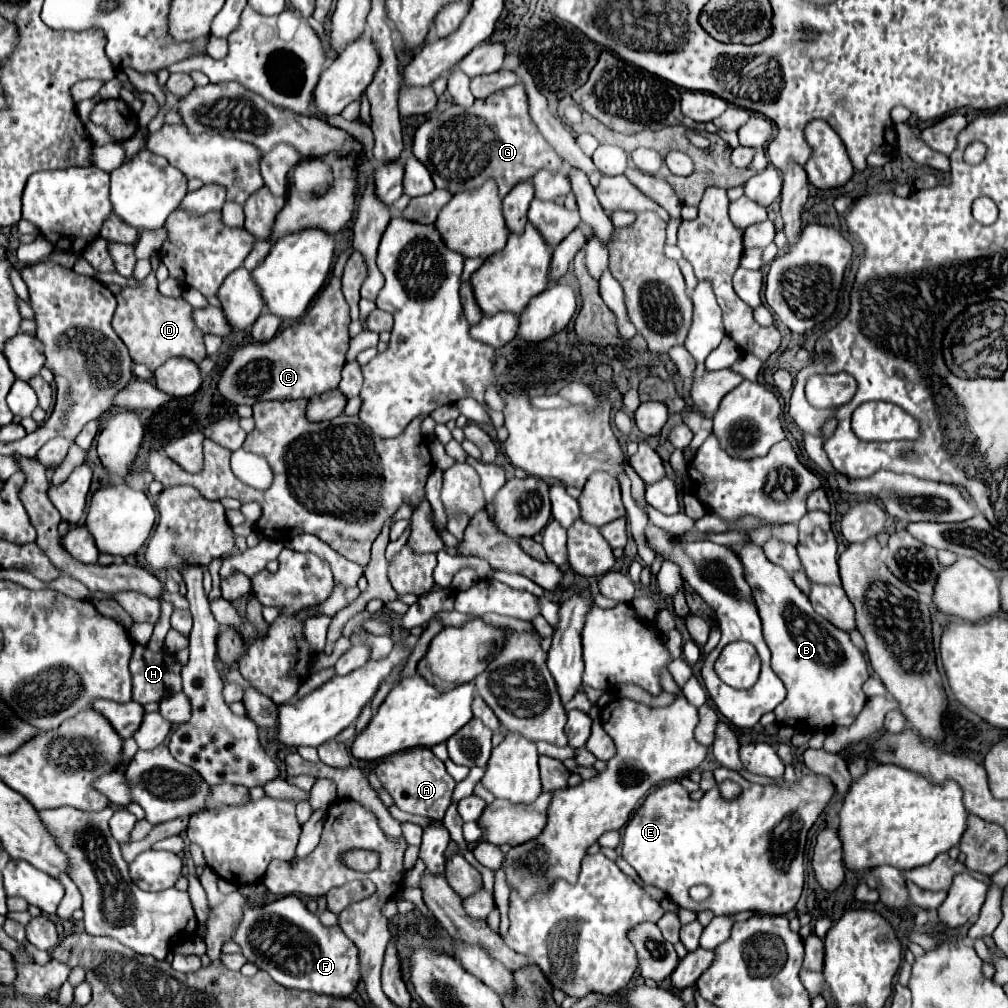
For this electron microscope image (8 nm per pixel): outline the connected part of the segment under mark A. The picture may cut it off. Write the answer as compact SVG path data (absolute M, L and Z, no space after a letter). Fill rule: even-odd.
M415 748L399 752L395 756L387 756L377 764L375 774L399 810L433 820L443 820L445 810L451 804L455 780L447 774L445 764L429 748Z

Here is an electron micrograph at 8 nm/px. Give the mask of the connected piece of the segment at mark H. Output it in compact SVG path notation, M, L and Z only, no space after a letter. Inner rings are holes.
M135 642L131 658L133 700L139 704L159 702L165 694L181 690L181 664L167 652L151 652Z

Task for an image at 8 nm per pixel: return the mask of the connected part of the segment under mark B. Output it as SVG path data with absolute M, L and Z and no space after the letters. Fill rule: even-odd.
M745 538L743 544L733 544L731 550L739 556L739 560L743 564L745 580L751 586L753 598L757 602L757 610L759 610L759 616L763 622L763 636L773 654L771 666L787 688L785 700L775 708L777 722L779 724L783 722L785 726L791 726L795 730L801 730L801 728L829 730L831 726L853 724L857 714L863 710L863 702L867 700L861 686L869 678L869 672L867 672L867 660L863 658L861 650L851 642L847 632L833 628L833 624L829 624L823 616L817 616L817 612L813 612L809 598L793 584L791 576L783 568L779 568L777 564L773 564L765 558L761 546L751 544Z

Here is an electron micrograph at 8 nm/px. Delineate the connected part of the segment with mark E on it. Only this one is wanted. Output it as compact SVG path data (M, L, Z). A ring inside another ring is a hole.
M715 768L713 778L717 786L707 790L697 802L689 798L689 792L679 782L667 782L655 788L625 826L621 856L637 870L645 884L667 892L669 898L681 908L693 912L711 910L715 916L743 910L753 910L759 914L789 914L795 908L805 882L803 852L807 832L831 800L835 792L833 782L821 774L805 774L797 782L781 780L779 784L761 786L747 782L735 770L727 768ZM725 780L741 786L741 794L737 798L725 800L721 796L719 784ZM695 884L705 884L711 890L711 896L705 902L695 902L689 896L689 888Z

